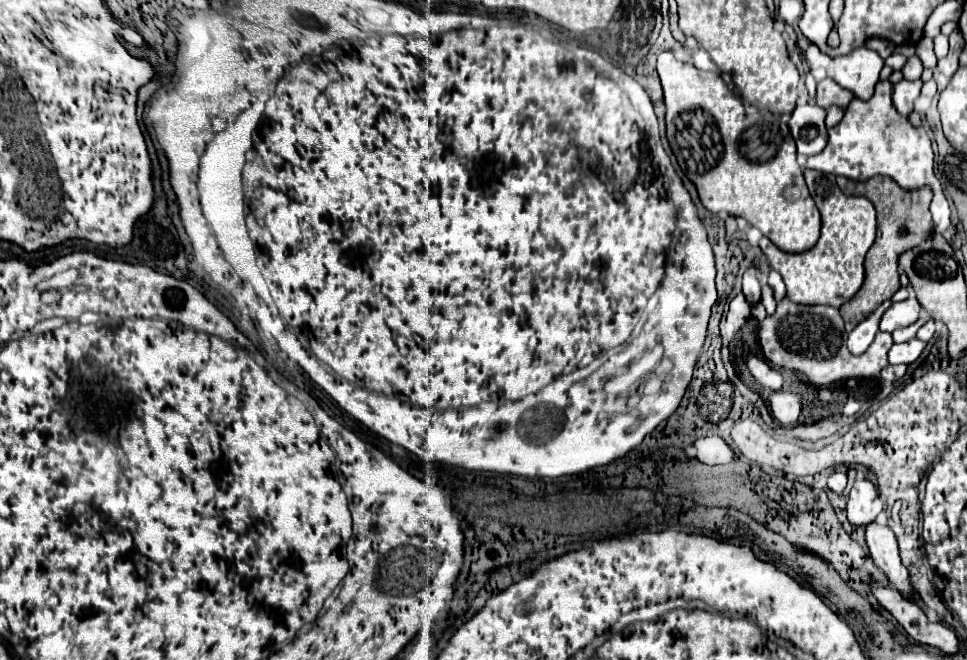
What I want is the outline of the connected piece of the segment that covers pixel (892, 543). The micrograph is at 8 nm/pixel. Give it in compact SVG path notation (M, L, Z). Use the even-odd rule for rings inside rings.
M868 523L868 527L864 527L864 531L866 531L866 543L870 549L870 557L874 559L874 563L888 575L888 579L898 587L898 591L904 597L912 599L914 589L910 585L906 567L900 563L898 543L896 543L892 529L882 523ZM900 581L908 583L908 585L900 585Z

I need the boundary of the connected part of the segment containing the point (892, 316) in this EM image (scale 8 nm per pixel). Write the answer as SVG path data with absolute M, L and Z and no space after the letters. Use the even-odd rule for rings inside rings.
M910 293L910 297L906 301L890 305L890 309L882 315L880 331L892 333L894 329L902 329L902 327L908 327L908 325L916 323L916 319L920 317L920 309L922 307L920 307L918 299L914 297L914 293Z

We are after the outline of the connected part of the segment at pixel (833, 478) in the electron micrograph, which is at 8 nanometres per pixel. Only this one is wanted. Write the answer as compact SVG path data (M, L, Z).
M834 471L834 473L828 477L828 487L830 487L834 493L842 493L844 487L846 487L846 473Z

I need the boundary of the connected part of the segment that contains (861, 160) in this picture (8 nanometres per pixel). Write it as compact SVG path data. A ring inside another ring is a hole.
M884 79L876 83L876 91L872 99L852 99L852 103L846 107L846 113L842 121L828 131L828 145L822 153L808 157L806 167L842 175L856 181L866 181L874 175L886 175L892 177L900 187L906 191L916 191L920 187L930 187L934 197L930 203L930 213L934 221L934 231L944 233L950 225L950 205L942 193L942 187L934 175L934 153L932 153L932 141L924 127L914 127L908 117L900 115L892 101L894 85Z

